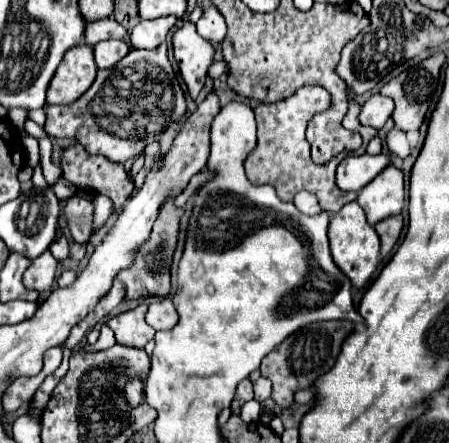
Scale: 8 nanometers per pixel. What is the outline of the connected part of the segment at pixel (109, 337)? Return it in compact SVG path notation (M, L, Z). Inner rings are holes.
M100 327L100 337L98 337L98 341L96 341L94 345L86 343L86 345L82 347L82 351L88 351L88 353L94 353L94 351L102 351L102 349L110 349L112 345L116 345L116 339L114 339L114 335L112 335L112 329L108 329L108 327Z

